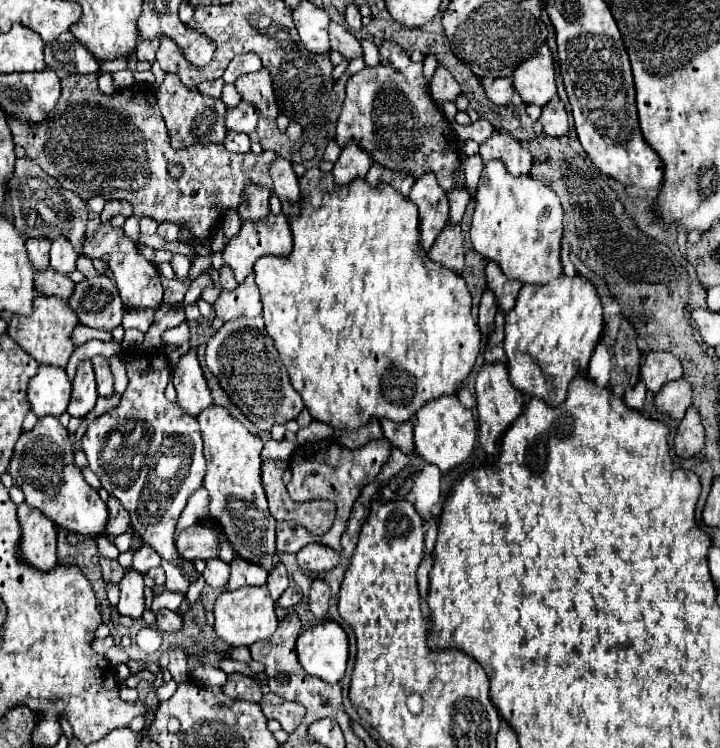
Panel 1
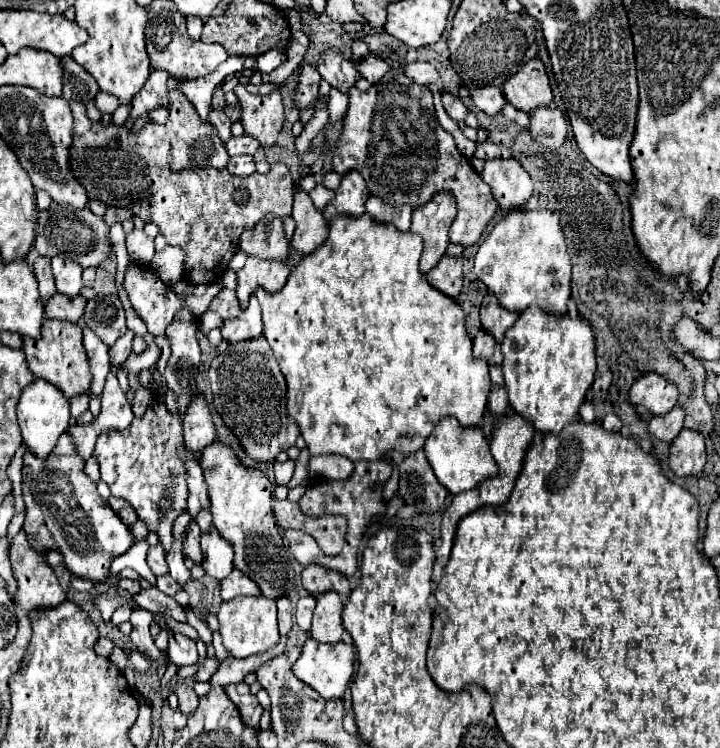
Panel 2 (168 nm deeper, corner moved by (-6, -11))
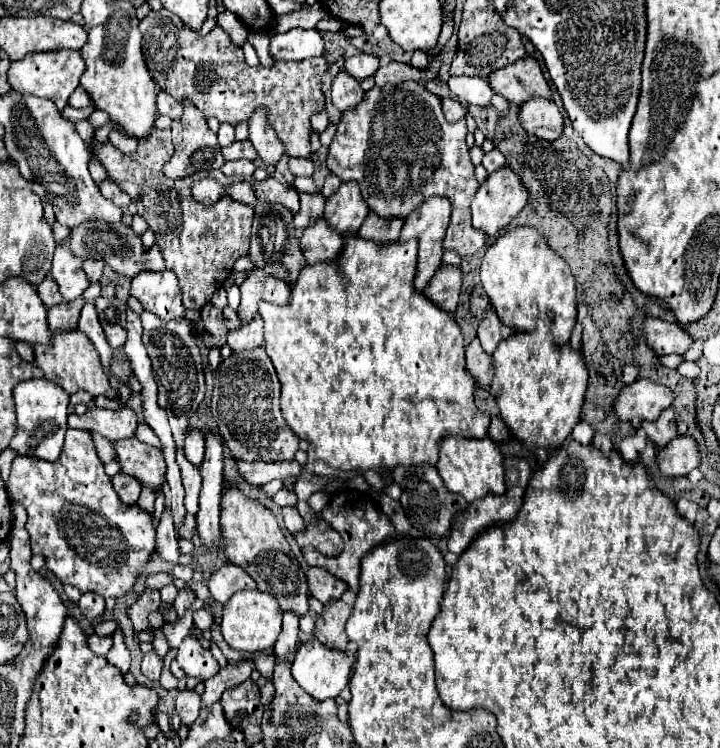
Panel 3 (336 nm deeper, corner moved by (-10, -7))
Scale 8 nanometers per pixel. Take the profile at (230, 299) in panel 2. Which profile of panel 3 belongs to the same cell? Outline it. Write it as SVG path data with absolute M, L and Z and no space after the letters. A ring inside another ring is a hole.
M226 306L224 310L224 324L226 324L226 328L228 330L234 330L234 328L240 328L240 318L238 318L238 314L236 314L236 310L232 310L230 306Z

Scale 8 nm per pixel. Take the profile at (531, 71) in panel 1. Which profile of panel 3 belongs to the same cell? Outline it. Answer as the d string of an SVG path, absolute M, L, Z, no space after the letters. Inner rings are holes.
M528 56L524 60L516 60L514 64L500 68L488 78L492 90L514 104L524 104L536 96L550 98L550 86L540 70L536 58Z

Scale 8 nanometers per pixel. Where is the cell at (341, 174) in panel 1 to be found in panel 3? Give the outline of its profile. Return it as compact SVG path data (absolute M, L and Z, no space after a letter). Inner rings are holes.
M350 180L350 182L342 182L338 192L326 200L324 218L338 232L356 234L368 212L370 208L366 208L366 202L362 200L358 184Z

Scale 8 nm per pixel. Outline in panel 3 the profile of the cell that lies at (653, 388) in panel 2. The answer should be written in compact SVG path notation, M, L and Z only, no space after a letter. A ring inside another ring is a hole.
M640 378L630 386L624 386L614 402L614 410L620 420L656 420L662 410L670 408L674 392L662 384Z

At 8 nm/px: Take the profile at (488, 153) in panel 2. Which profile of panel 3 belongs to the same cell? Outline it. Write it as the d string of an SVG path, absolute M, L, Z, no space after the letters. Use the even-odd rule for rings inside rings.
M494 148L492 152L486 152L486 154L484 154L482 166L484 166L488 172L494 172L494 170L498 170L498 168L504 166L504 156L498 152L498 148Z

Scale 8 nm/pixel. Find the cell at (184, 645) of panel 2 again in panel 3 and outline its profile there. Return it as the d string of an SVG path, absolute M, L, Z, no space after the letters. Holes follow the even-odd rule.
M186 636L182 640L178 654L176 654L176 662L186 672L186 676L196 676L200 680L208 680L220 670L210 650L202 648L200 642L192 636Z

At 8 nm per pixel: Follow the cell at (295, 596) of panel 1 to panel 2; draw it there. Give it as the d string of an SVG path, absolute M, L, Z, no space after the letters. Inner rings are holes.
M304 596L304 598L298 600L298 606L296 606L296 622L298 622L298 626L300 626L304 632L310 630L314 606L316 606L316 598L314 598L314 596Z

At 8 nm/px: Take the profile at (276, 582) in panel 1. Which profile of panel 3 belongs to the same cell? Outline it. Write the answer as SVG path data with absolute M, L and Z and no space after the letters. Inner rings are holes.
M284 612L284 626L274 644L276 660L286 660L286 656L296 648L296 644L298 644L298 616L296 612Z

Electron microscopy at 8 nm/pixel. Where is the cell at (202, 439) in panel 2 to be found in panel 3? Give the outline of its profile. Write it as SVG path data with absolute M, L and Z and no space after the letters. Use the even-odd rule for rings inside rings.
M190 430L186 436L186 458L194 466L200 466L204 460L204 448L206 448L206 434L202 430Z

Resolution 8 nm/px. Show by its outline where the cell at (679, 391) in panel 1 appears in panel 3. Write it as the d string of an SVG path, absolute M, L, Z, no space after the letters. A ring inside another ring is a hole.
M666 408L658 420L654 422L642 422L640 424L648 438L658 446L658 448L664 448L674 436L678 436L678 426L674 424L674 410L672 408Z

